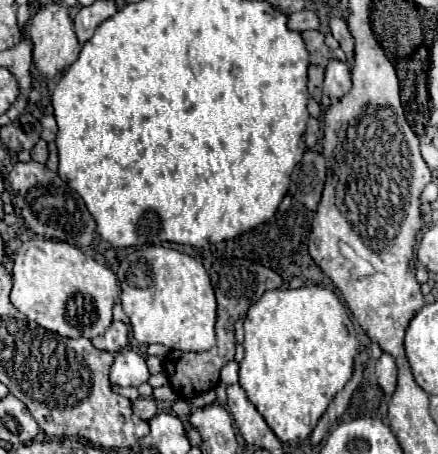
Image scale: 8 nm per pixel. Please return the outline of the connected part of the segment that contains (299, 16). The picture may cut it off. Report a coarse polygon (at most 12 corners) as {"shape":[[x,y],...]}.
{"shape":[[311,11],[291,13],[287,27],[301,33],[319,29],[319,19]]}

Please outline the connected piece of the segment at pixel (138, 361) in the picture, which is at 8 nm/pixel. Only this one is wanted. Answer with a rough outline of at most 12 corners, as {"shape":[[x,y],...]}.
{"shape":[[117,351],[109,369],[113,385],[139,387],[149,379],[145,359]]}

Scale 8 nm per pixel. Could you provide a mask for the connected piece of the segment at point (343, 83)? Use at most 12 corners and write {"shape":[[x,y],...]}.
{"shape":[[339,59],[325,69],[323,93],[341,99],[351,89],[351,69]]}

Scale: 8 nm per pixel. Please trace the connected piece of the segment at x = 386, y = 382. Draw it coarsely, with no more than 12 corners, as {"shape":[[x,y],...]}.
{"shape":[[389,353],[377,359],[381,389],[391,395],[397,385],[397,365]]}

